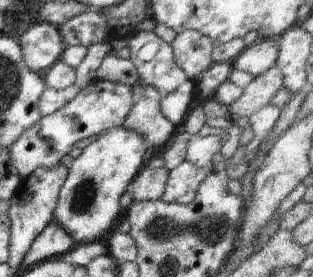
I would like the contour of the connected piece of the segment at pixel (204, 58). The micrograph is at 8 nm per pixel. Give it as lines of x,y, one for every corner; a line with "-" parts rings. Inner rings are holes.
189,29
177,34
170,44
176,65
188,76
190,81
199,78
202,72
213,66
213,41
200,32

